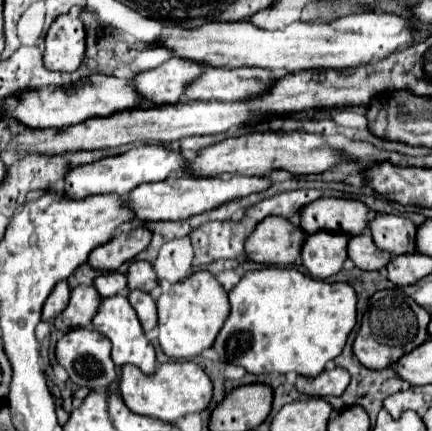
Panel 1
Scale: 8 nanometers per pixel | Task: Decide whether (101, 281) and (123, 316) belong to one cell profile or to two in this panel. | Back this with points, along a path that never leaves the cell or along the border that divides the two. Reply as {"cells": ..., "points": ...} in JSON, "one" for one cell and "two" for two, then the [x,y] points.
{"cells":"two","points":[[101,298],[113,297],[114,295],[124,293]]}

